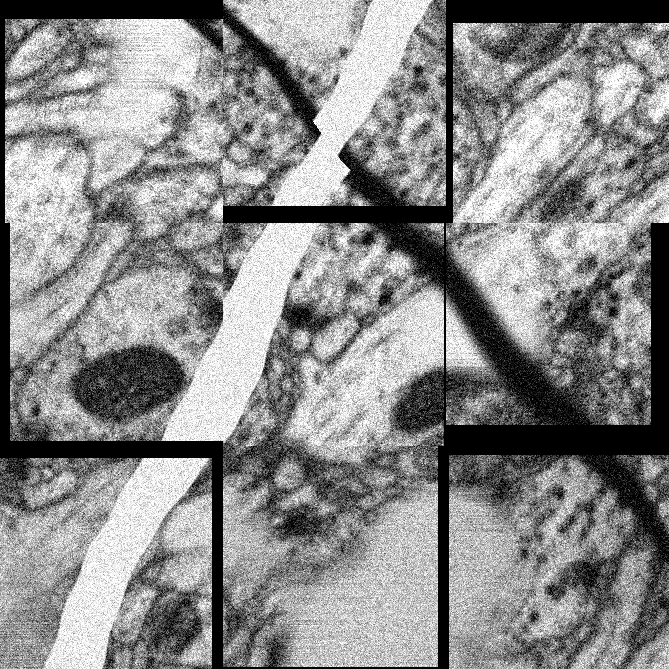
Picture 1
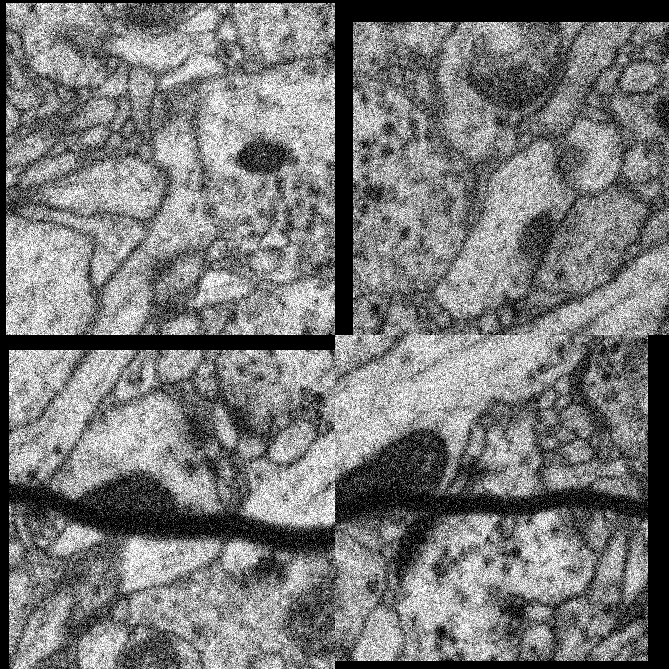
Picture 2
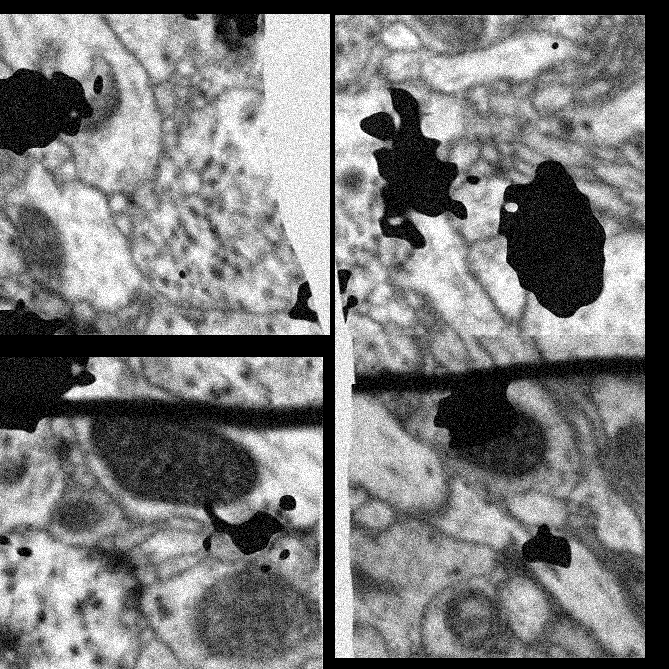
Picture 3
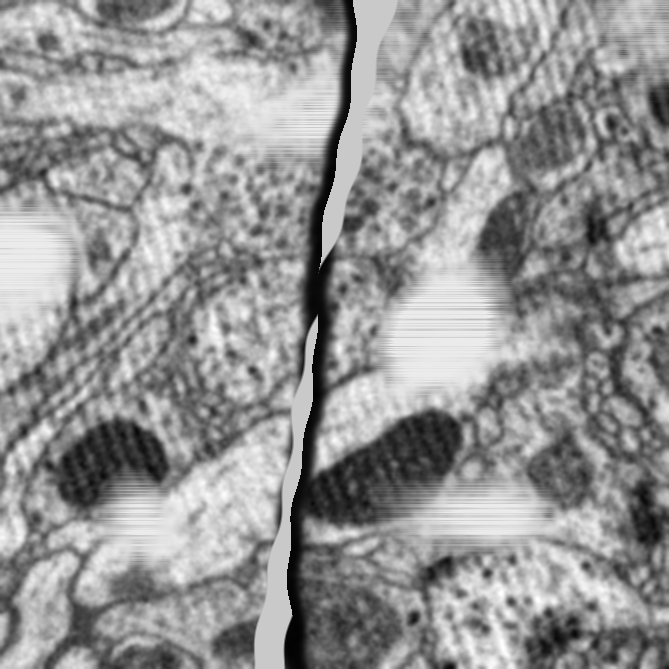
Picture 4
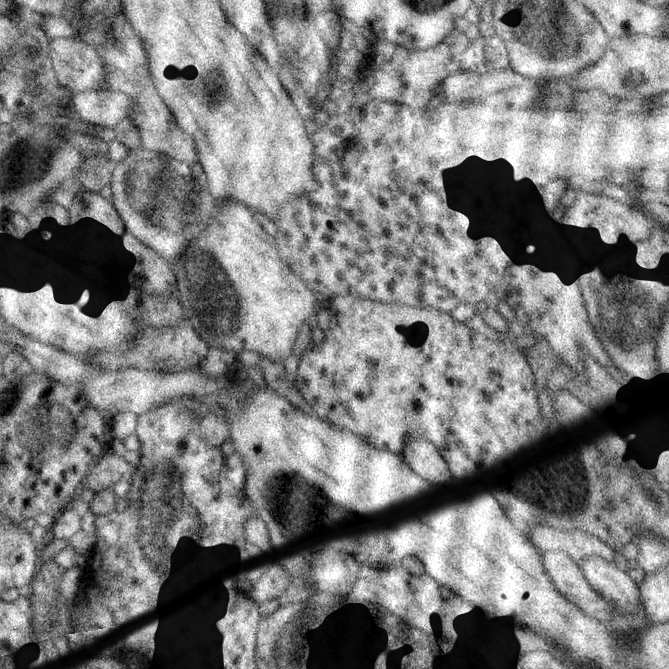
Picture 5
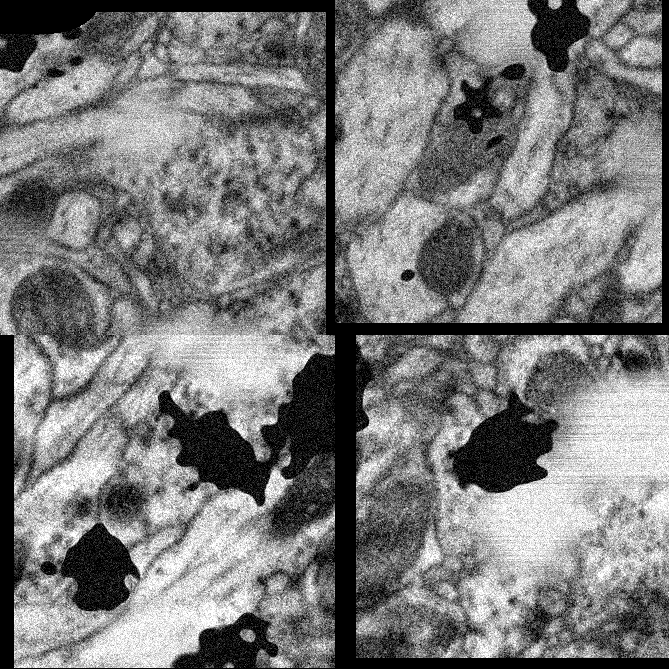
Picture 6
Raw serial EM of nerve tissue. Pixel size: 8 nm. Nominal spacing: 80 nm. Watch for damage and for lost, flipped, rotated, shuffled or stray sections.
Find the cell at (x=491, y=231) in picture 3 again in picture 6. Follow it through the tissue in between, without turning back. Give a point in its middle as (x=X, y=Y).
(x=77, y=215)

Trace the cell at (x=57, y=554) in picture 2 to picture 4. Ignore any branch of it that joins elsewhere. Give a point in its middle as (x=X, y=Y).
(x=79, y=535)

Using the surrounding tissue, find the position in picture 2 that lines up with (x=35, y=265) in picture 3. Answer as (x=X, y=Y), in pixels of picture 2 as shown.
(x=534, y=278)

